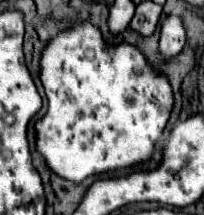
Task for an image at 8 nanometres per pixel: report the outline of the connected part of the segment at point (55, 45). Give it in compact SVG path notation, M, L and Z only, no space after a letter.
M91 23L59 33L47 43L41 55L41 81L49 99L49 109L47 115L35 125L37 151L57 175L75 183L81 183L91 175L125 169L147 161L173 107L173 91L169 81L151 69L141 51L131 45L109 47L103 41L101 31Z

